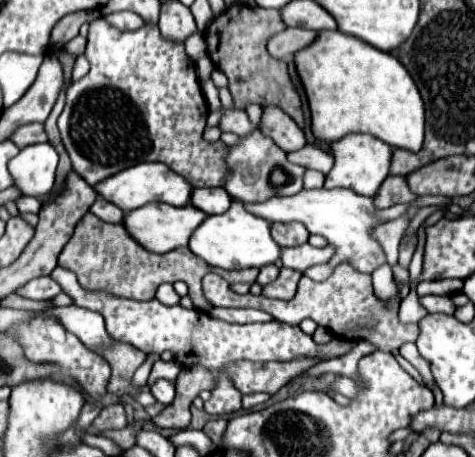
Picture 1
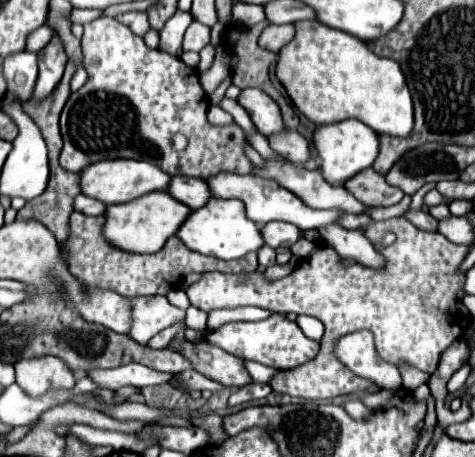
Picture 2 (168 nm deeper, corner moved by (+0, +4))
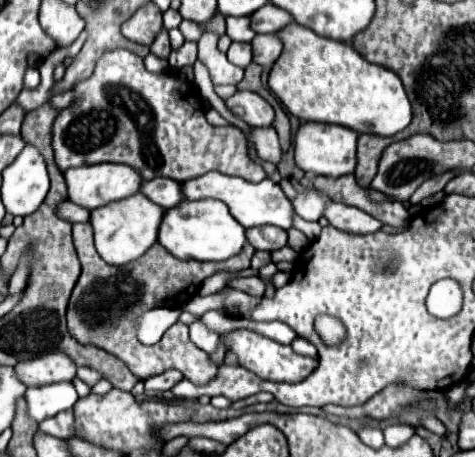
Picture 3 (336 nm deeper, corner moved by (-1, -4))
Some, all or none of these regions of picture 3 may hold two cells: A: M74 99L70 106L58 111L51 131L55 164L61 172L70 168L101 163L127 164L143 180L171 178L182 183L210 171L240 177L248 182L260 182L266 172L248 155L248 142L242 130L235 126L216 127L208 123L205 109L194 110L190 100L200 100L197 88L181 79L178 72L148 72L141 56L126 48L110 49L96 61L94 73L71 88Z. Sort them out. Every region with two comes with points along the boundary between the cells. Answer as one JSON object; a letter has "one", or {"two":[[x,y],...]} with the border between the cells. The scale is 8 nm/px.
{"A":"one"}

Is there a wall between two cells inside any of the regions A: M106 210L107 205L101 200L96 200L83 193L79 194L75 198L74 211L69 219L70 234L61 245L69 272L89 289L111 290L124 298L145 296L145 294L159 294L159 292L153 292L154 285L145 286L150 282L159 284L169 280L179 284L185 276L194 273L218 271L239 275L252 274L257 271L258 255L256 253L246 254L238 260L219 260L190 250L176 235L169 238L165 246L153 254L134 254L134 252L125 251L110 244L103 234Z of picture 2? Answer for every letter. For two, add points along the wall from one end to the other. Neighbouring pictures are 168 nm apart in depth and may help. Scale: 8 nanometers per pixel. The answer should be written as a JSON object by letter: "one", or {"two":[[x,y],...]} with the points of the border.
{"A":{"two":[[74,211],[81,211],[87,215],[104,215]]}}

